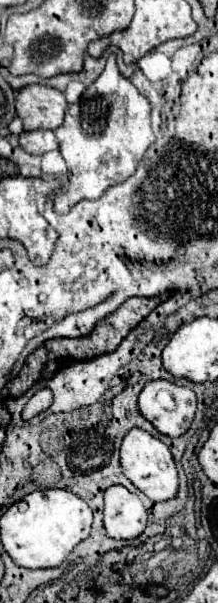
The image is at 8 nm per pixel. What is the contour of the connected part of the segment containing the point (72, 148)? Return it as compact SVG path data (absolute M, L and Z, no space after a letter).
M108 55L102 75L82 93L76 105L68 107L64 123L54 133L70 179L66 193L58 193L54 199L56 213L68 213L78 201L98 199L108 187L126 181L146 149L156 141L152 131L152 105L120 75L114 55Z

